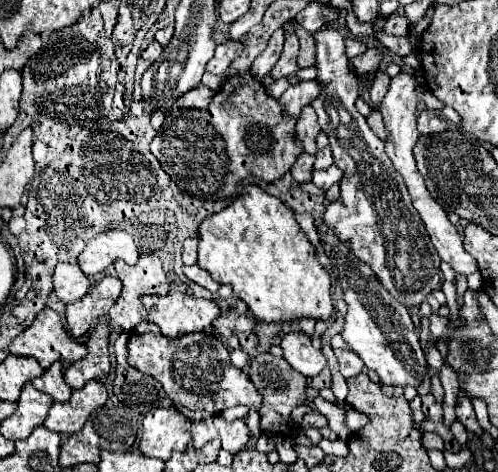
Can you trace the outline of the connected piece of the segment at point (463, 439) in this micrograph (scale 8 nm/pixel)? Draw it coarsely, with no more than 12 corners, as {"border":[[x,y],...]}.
{"border":[[455,420],[451,424],[451,432],[457,442],[469,444],[469,432],[465,426]]}

